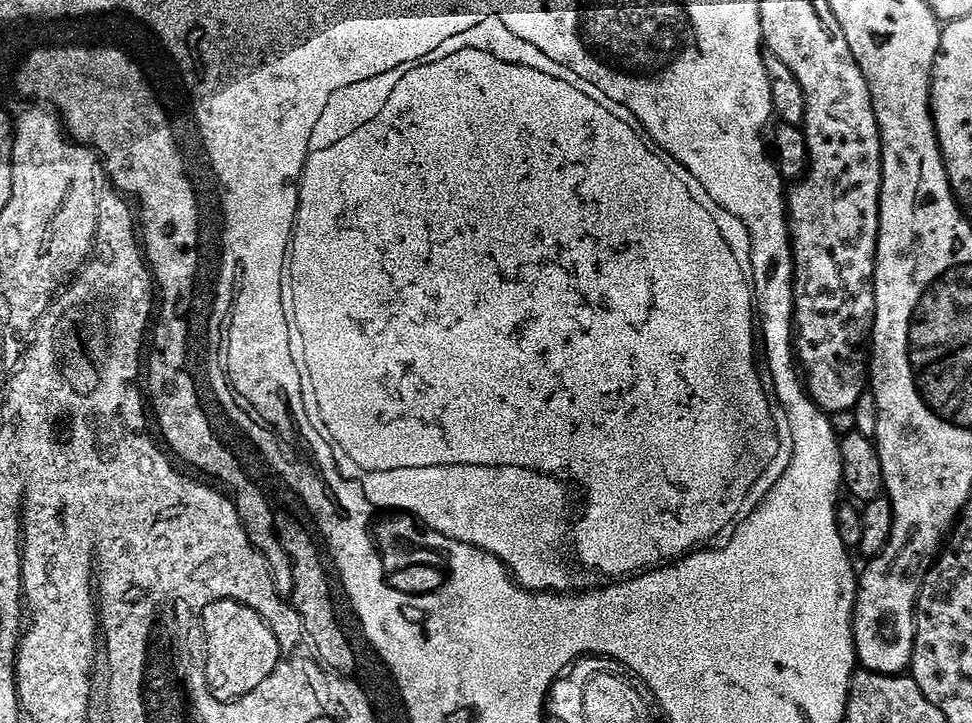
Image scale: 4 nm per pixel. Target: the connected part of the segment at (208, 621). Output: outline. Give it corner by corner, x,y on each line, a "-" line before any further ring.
232,599
206,606
202,617
206,678
212,696
219,700
237,700
248,696
273,678
280,661
280,643
276,629
267,624
259,611

